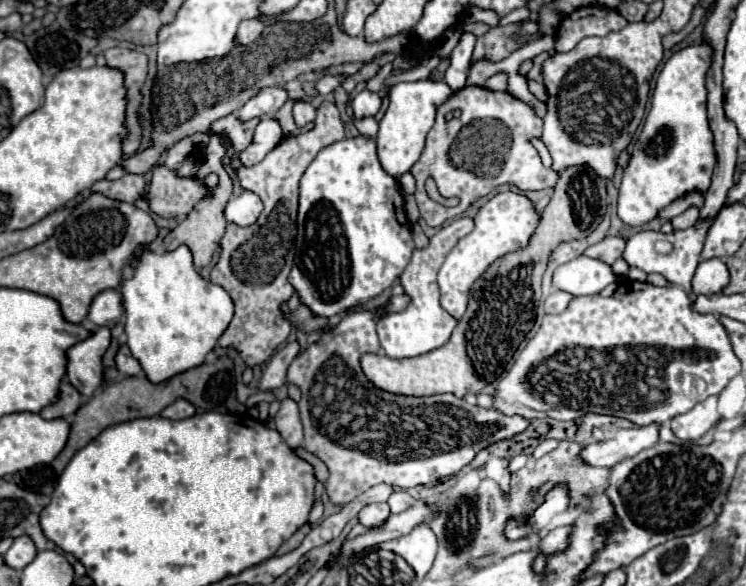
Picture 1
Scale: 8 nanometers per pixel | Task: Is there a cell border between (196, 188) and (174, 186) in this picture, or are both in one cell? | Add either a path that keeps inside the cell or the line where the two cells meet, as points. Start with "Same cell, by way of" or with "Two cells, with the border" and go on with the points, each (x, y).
Same cell, by way of (185, 183)

